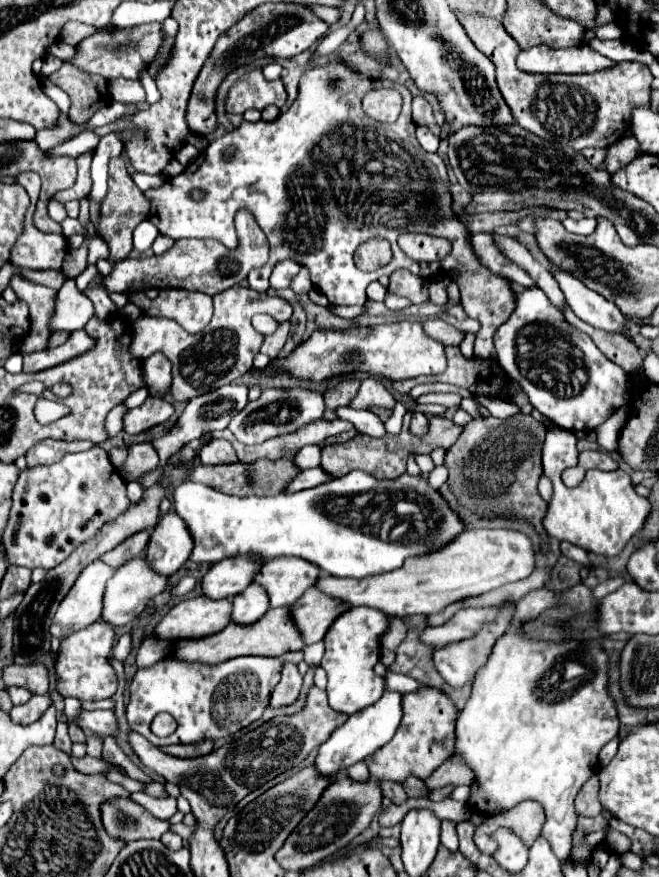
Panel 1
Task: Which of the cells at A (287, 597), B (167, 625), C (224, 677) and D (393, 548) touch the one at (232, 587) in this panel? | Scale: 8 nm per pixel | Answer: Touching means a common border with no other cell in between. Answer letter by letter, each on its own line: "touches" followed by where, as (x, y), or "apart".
A: touches (257, 571)
B: touches (215, 598)
C: apart
D: touches (238, 556)

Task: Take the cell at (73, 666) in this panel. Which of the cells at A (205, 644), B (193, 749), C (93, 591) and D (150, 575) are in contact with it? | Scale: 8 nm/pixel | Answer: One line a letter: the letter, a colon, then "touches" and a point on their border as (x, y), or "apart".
A: apart
B: apart
C: touches (80, 628)
D: touches (110, 623)

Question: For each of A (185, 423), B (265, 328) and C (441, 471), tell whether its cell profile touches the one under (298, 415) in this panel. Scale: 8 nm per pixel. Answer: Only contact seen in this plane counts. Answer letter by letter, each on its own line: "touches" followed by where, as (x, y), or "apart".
A: touches (236, 414)
B: apart
C: apart

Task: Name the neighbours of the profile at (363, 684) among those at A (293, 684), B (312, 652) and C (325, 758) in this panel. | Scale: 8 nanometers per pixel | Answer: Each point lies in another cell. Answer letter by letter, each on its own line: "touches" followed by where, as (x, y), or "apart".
A: apart
B: touches (324, 652)
C: touches (369, 705)

